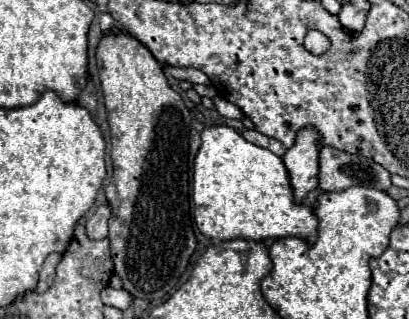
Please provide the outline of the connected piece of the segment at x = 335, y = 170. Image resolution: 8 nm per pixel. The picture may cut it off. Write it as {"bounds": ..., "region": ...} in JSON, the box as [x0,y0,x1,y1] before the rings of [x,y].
{"bounds":[319,147,391,191],"region":[[[333,147],[319,151],[319,187],[323,191],[343,191],[353,185],[375,187],[387,191],[391,187],[389,171],[371,159],[349,155]]]}

